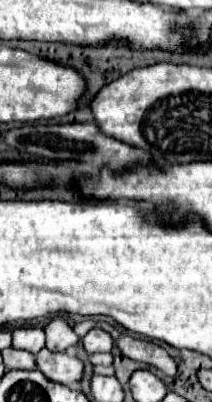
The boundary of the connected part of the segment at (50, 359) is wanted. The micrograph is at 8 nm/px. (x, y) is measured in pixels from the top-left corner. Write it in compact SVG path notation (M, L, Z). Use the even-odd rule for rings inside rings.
M44 347L40 353L36 353L36 369L42 371L50 381L68 385L82 379L84 365L78 357L70 357L68 353L52 353Z

